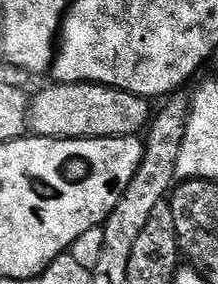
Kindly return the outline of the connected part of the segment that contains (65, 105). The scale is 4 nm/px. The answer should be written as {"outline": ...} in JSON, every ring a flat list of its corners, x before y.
{"outline":[[51,81,48,87,40,89,36,95,31,99,31,117,29,120,29,131,32,136,40,139,124,139,130,135,136,137,142,136,146,132,151,120,153,118,153,103,152,100,146,99,143,95,137,93,129,93,122,91,116,87,109,85,101,85,100,83,61,83,58,81]]}

